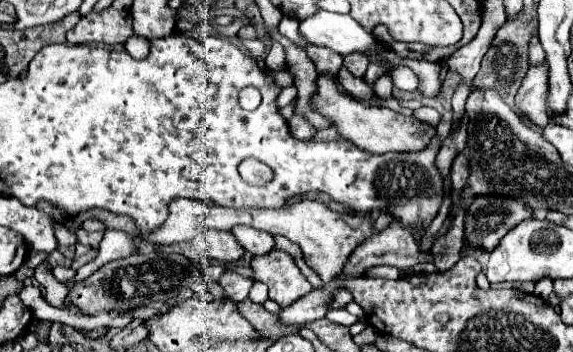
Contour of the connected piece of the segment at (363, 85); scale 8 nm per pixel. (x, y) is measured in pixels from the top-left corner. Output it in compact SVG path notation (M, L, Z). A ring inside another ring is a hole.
M346 67L340 69L338 81L340 81L340 85L342 85L346 91L350 91L356 99L366 99L366 101L370 101L372 105L378 105L378 101L372 99L372 89L368 87L368 83L362 81L362 79L358 79L358 77L354 77Z

